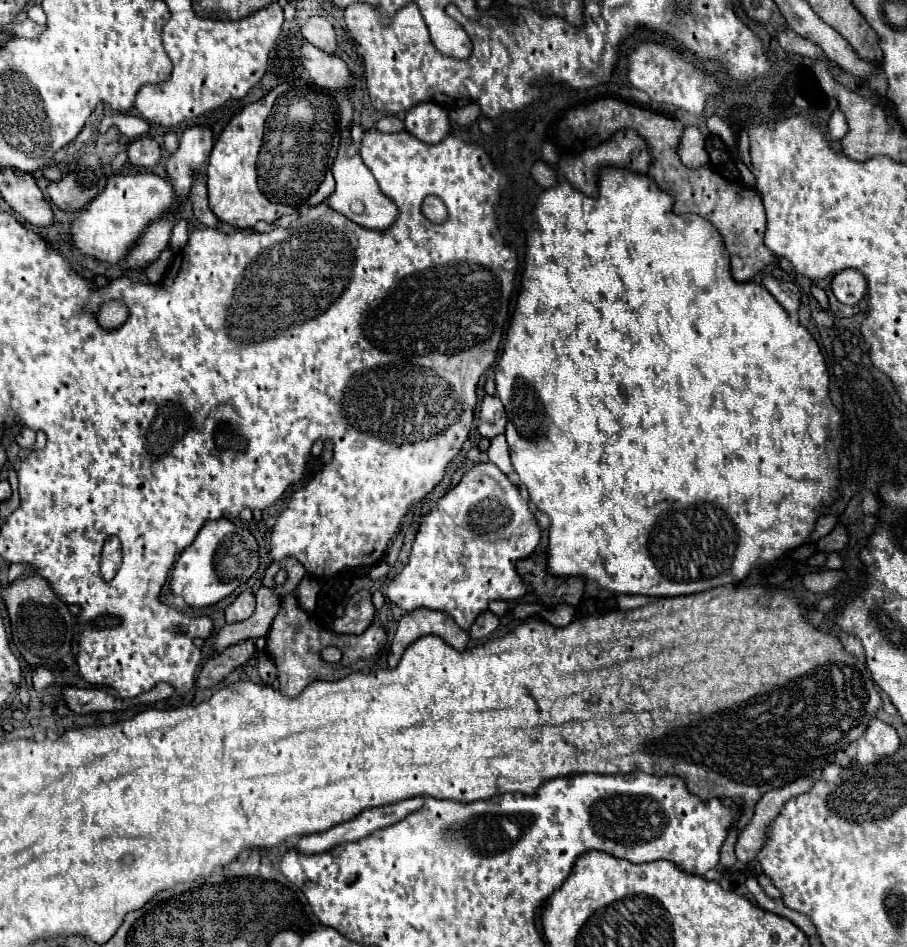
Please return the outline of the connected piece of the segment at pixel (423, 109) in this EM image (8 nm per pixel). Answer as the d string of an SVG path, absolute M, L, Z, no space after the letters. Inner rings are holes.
M422 103L408 111L406 131L424 143L438 143L450 131L448 111L436 103Z

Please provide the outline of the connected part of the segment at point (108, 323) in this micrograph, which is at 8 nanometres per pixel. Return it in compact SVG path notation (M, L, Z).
M118 301L106 303L106 305L102 305L102 309L100 309L100 323L102 323L106 329L122 325L122 323L126 321L126 317L128 317L126 307L124 307L122 303L118 303Z

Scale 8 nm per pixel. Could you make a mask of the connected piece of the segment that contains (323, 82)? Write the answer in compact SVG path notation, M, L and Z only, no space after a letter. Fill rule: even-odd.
M302 41L300 49L302 49L302 65L306 67L306 71L310 73L312 81L318 87L326 87L326 89L352 87L350 69L340 57L330 55L308 41Z

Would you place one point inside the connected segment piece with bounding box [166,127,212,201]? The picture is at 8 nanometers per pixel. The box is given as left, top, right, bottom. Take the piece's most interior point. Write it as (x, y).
(196, 143)

